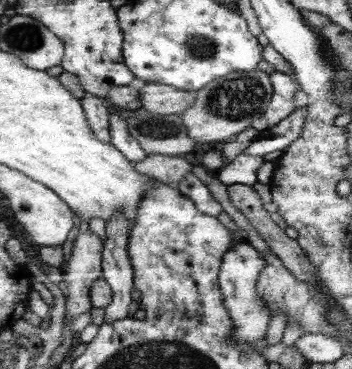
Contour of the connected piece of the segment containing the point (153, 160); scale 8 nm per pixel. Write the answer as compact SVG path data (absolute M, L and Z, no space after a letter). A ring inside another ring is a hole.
M147 153L145 160L135 163L135 167L138 172L173 186L192 173L192 164L185 158L156 153Z

